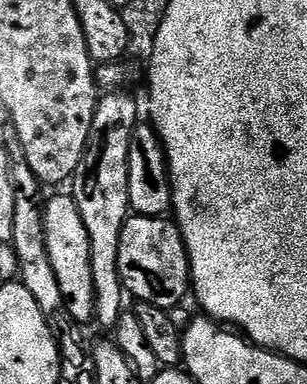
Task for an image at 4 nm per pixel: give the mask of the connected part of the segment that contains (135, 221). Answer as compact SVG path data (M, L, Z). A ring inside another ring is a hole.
M139 216L129 217L128 223L122 228L122 240L118 244L118 272L122 276L122 284L124 285L125 291L127 291L131 297L133 294L133 299L135 299L136 302L154 304L158 308L162 308L163 310L169 312L175 311L175 306L178 305L184 297L189 297L190 287L192 284L192 273L190 272L190 264L188 263L188 249L182 240L182 232L180 231L180 227L177 226L175 221L168 216L163 218L141 218Z

